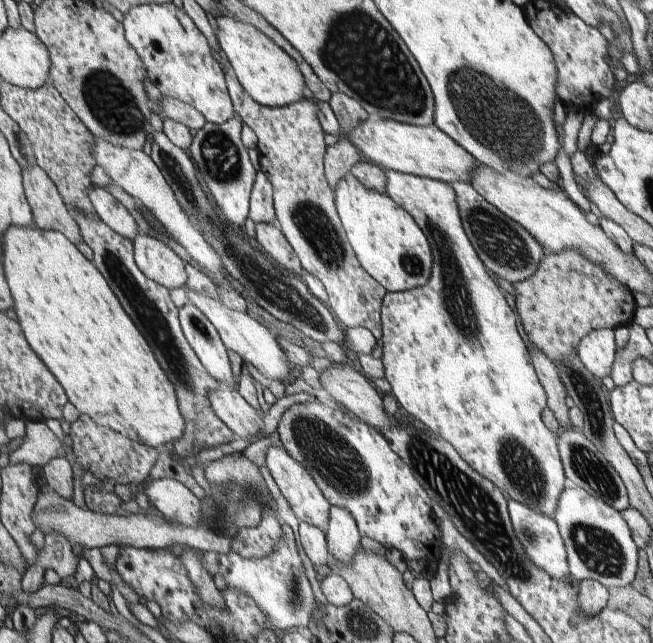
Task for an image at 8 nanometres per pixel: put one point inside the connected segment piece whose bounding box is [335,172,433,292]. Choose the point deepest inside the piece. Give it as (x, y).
(389, 243)

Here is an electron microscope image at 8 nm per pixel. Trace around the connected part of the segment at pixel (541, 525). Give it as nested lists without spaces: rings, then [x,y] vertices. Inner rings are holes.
[[[508,499],[509,515],[512,517],[513,528],[532,564],[537,565],[556,580],[561,581],[568,578],[570,572],[567,550],[556,521],[542,513],[537,513],[534,509],[518,501]]]

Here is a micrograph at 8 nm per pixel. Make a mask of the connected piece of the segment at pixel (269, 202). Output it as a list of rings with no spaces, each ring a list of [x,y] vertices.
[[[262,171],[257,172],[249,200],[249,217],[256,223],[279,226],[273,204],[273,183]]]

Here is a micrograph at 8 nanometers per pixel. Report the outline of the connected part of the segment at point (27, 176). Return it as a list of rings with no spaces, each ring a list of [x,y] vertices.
[[[38,165],[23,169],[25,195],[32,206],[35,226],[65,233],[74,244],[83,242],[81,227],[65,204],[61,191]]]

